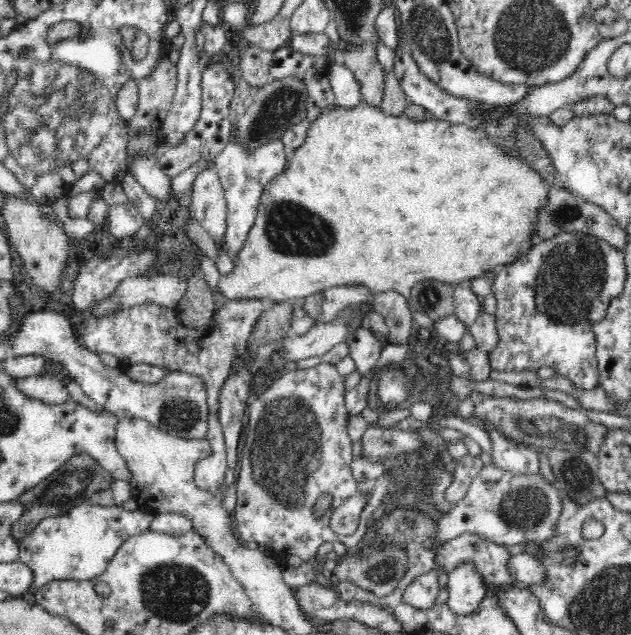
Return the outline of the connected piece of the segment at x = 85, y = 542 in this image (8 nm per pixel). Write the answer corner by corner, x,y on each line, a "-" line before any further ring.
82,504
64,515
45,518
21,542
23,549
19,550
19,561
34,569
34,588
32,593
43,584
55,581
57,585
71,584
75,581
84,581
100,574
109,563
114,552
126,541
135,535
149,530
153,516
146,514
144,509
126,511
118,504
102,507
99,504
90,506

